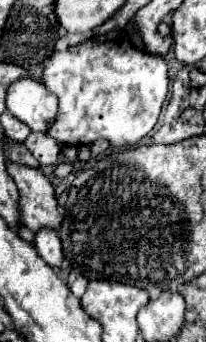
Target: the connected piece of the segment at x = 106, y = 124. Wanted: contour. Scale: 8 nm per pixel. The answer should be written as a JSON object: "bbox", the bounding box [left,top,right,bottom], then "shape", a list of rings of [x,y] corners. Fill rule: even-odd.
{"bbox":[42,29,168,147],"shape":[[[118,29],[52,53],[42,79],[60,101],[48,135],[62,145],[76,147],[98,139],[106,139],[112,147],[134,145],[154,129],[168,93],[164,59],[136,49],[128,33]]]}

